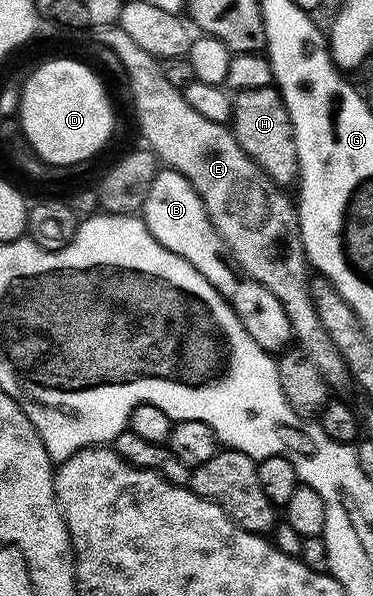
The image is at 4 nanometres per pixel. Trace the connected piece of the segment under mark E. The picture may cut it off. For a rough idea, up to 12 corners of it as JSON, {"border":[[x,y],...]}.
{"border":[[106,27],[144,144],[201,196],[296,348],[350,388],[309,294],[294,198]]}

